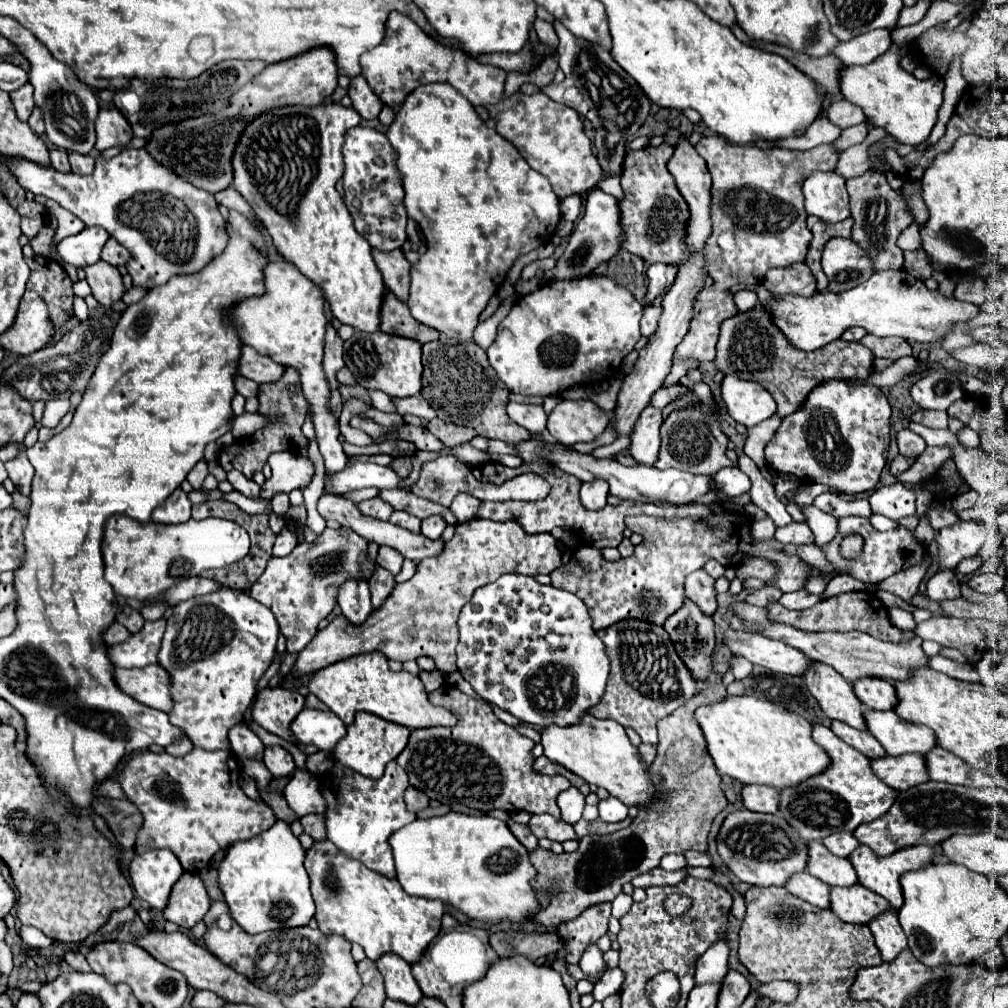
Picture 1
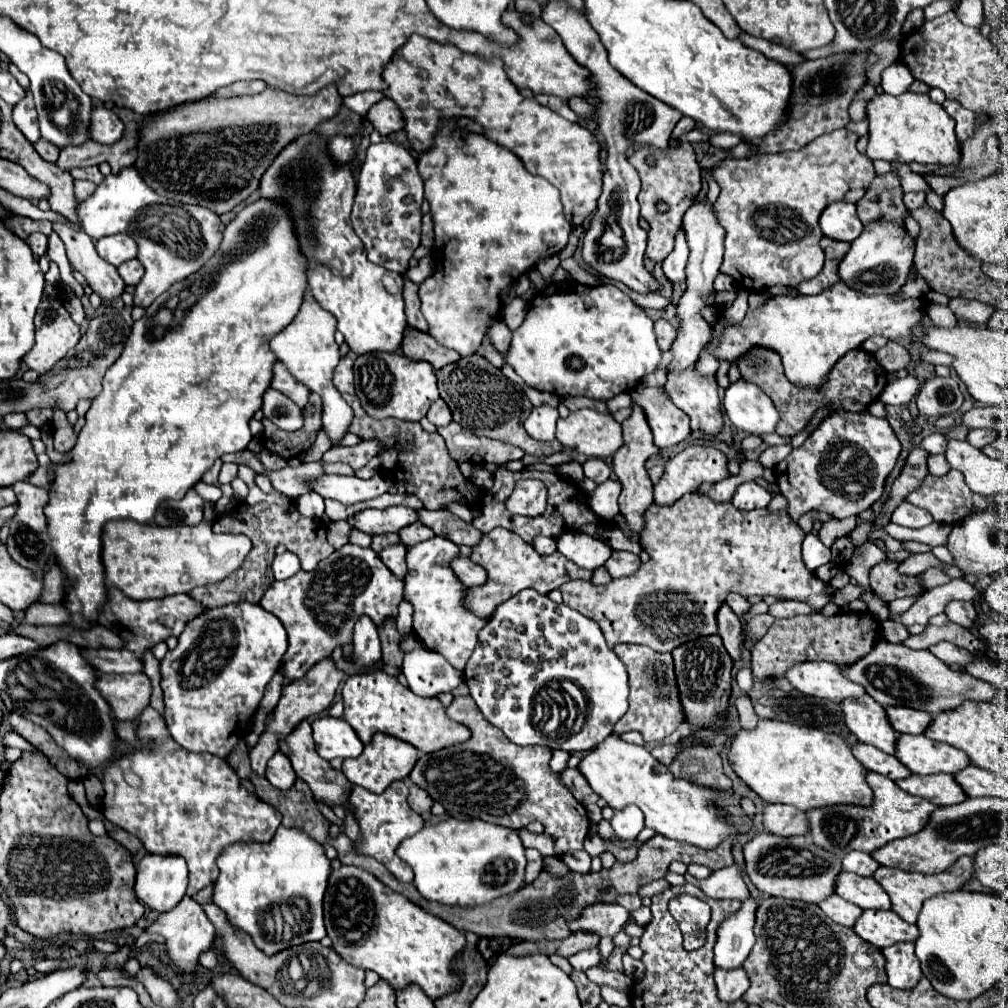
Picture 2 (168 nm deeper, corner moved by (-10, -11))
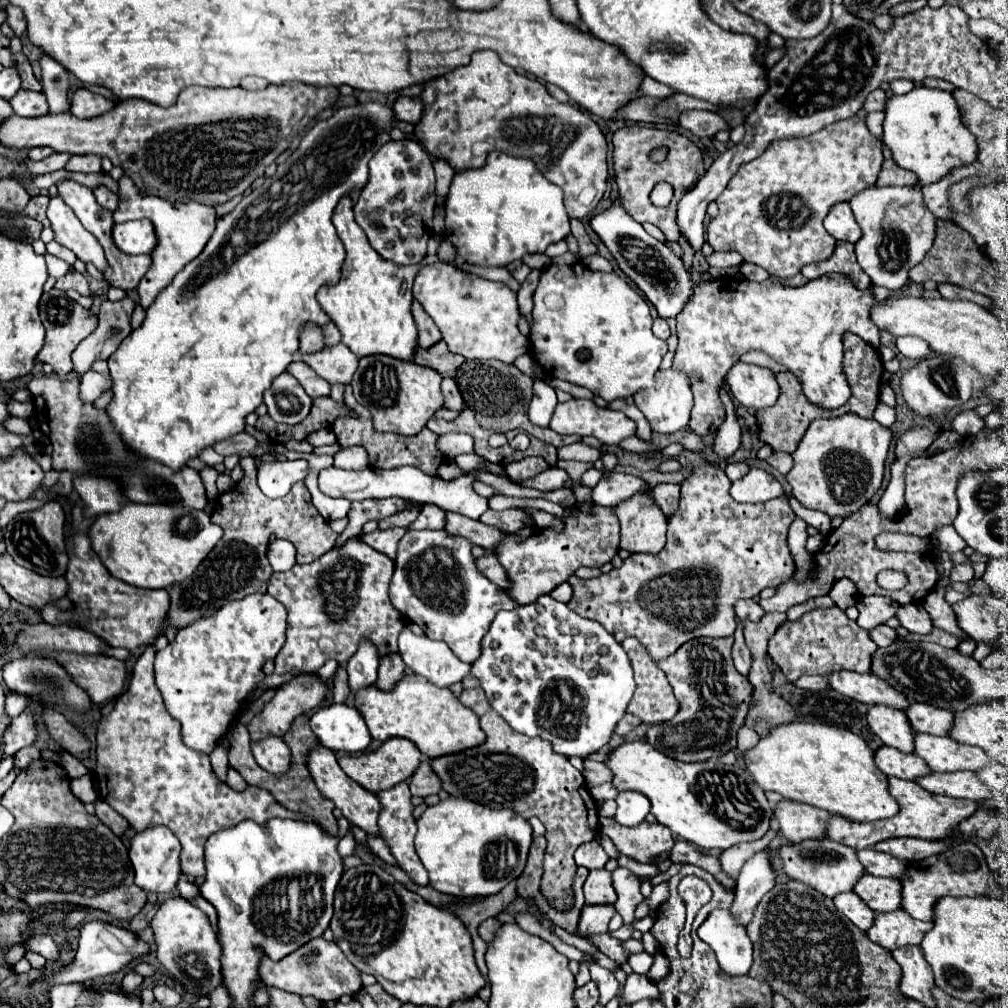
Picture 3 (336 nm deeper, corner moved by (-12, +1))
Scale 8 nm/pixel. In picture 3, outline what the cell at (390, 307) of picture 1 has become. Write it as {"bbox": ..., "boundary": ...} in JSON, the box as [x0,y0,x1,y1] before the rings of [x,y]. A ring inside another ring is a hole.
{"bbox":[414,340,464,376],"boundary":[[[440,340],[432,348],[420,348],[418,346],[416,352],[414,352],[414,362],[420,364],[420,366],[434,368],[434,370],[438,370],[440,374],[446,376],[448,372],[456,370],[464,362],[464,358],[448,352],[448,346],[444,344],[444,340]]]}

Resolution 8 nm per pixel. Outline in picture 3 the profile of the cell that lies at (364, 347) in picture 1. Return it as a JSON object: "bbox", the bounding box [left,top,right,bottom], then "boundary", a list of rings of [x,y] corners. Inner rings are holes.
{"bbox":[352,356,444,434],"boundary":[[[364,356],[352,378],[354,398],[358,404],[370,410],[374,428],[380,432],[398,432],[398,434],[416,434],[424,424],[442,408],[440,382],[444,376],[432,372],[432,368],[418,366],[416,362],[396,360],[394,356]]]}

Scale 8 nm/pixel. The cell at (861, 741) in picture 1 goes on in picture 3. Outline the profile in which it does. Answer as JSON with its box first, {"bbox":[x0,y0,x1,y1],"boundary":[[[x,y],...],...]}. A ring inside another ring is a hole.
{"bbox":[874,746,930,780],"boundary":[[[880,746],[874,752],[874,760],[876,766],[888,776],[916,780],[920,776],[930,774],[930,768],[916,754],[902,754],[900,750],[894,750],[890,746]]]}

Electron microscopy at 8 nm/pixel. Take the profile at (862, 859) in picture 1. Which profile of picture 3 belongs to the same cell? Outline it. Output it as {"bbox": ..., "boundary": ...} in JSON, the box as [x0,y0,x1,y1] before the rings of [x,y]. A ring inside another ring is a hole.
{"bbox":[902,842,990,920],"boundary":[[[974,842],[958,844],[938,856],[906,864],[902,884],[902,908],[916,920],[934,920],[934,904],[942,896],[980,896],[986,894],[990,870],[982,850]]]}

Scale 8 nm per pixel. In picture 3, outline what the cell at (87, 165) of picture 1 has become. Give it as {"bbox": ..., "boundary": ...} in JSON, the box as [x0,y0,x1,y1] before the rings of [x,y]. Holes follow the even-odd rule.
{"bbox":[66,154,102,172],"boundary":[[[88,154],[88,156],[72,156],[66,164],[66,170],[72,172],[102,172],[100,168],[100,156]]]}

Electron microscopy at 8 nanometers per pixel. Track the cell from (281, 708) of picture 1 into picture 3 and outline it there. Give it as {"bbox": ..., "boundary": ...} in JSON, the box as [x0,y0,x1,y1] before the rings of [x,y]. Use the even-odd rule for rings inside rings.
{"bbox":[308,746,380,834],"boundary":[[[316,746],[314,752],[308,754],[308,770],[310,770],[320,794],[326,796],[328,800],[332,800],[334,806],[340,808],[342,814],[348,818],[348,822],[360,826],[368,834],[378,834],[376,818],[378,818],[378,812],[380,812],[380,802],[378,802],[376,794],[362,788],[358,782],[352,782],[352,778],[338,766],[338,760],[336,760],[332,750],[328,750],[324,746]]]}

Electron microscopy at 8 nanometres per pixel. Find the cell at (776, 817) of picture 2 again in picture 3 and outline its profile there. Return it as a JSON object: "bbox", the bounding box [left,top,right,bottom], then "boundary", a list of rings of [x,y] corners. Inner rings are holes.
{"bbox":[774,800,830,842],"boundary":[[[780,800],[774,806],[774,818],[780,824],[780,834],[790,842],[802,842],[806,838],[824,838],[830,814],[822,808]]]}

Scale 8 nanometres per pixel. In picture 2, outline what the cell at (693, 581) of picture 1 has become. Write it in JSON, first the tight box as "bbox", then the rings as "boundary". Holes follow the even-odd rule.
{"bbox":[718,604,742,662],"boundary":[[[724,604],[720,610],[718,610],[718,632],[720,632],[720,638],[730,654],[730,658],[734,662],[740,662],[742,660],[742,622],[734,616],[734,612],[730,612],[730,606]]]}

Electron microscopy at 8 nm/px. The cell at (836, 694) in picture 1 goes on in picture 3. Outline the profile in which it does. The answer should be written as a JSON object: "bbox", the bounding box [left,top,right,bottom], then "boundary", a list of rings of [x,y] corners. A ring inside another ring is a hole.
{"bbox":[866,704,914,752],"boundary":[[[872,704],[868,706],[866,720],[870,730],[892,748],[898,748],[900,752],[912,752],[914,750],[914,732],[908,724],[908,718],[898,708],[888,708],[886,704]]]}

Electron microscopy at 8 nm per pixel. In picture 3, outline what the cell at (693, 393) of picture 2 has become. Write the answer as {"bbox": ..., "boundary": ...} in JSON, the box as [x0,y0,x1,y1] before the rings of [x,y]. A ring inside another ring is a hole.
{"bbox":[672,274,880,436],"boundary":[[[824,274],[816,280],[810,280],[804,286],[782,286],[778,282],[738,282],[734,278],[718,278],[714,284],[696,286],[692,300],[682,308],[680,316],[676,316],[678,326],[678,348],[674,354],[672,370],[684,372],[690,380],[690,388],[694,392],[694,410],[690,418],[690,430],[704,436],[712,434],[726,420],[724,404],[718,396],[718,388],[722,386],[724,374],[740,360],[742,354],[750,350],[762,350],[772,356],[778,364],[786,366],[802,384],[804,396],[820,406],[820,408],[840,408],[848,396],[850,388],[846,378],[842,378],[842,336],[844,332],[858,334],[875,348],[880,345],[880,337],[874,337],[874,324],[870,320],[870,310],[878,304],[872,296],[872,286],[860,290],[852,284],[844,274]]]}

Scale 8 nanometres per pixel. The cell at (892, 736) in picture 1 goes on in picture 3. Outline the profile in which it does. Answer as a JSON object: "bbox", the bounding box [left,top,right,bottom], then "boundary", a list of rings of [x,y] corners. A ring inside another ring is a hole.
{"bbox":[914,732,990,772],"boundary":[[[922,732],[914,736],[914,754],[920,756],[934,772],[974,772],[990,762],[982,748],[960,744],[948,736],[928,736]]]}

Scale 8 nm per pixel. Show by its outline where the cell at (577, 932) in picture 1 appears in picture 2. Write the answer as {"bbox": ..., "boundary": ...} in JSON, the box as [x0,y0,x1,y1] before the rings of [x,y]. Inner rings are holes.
{"bbox":[570,904,628,936],"boundary":[[[590,904],[580,912],[576,920],[570,922],[570,932],[594,932],[598,936],[614,936],[620,932],[628,918],[628,910],[620,904]]]}

